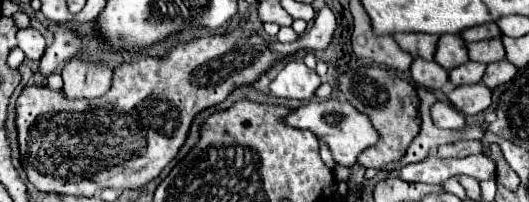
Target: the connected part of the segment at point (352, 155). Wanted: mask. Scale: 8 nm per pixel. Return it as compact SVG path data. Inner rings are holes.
M336 98L322 100L322 102L308 102L308 104L292 110L284 118L284 124L292 126L292 128L314 132L318 136L318 140L322 140L328 146L334 162L340 166L348 166L348 168L354 166L354 162L362 150L366 150L368 146L378 142L378 132L374 130L374 126L370 126L370 120L364 114L358 114L354 110L354 106L350 106L348 102L338 102Z

